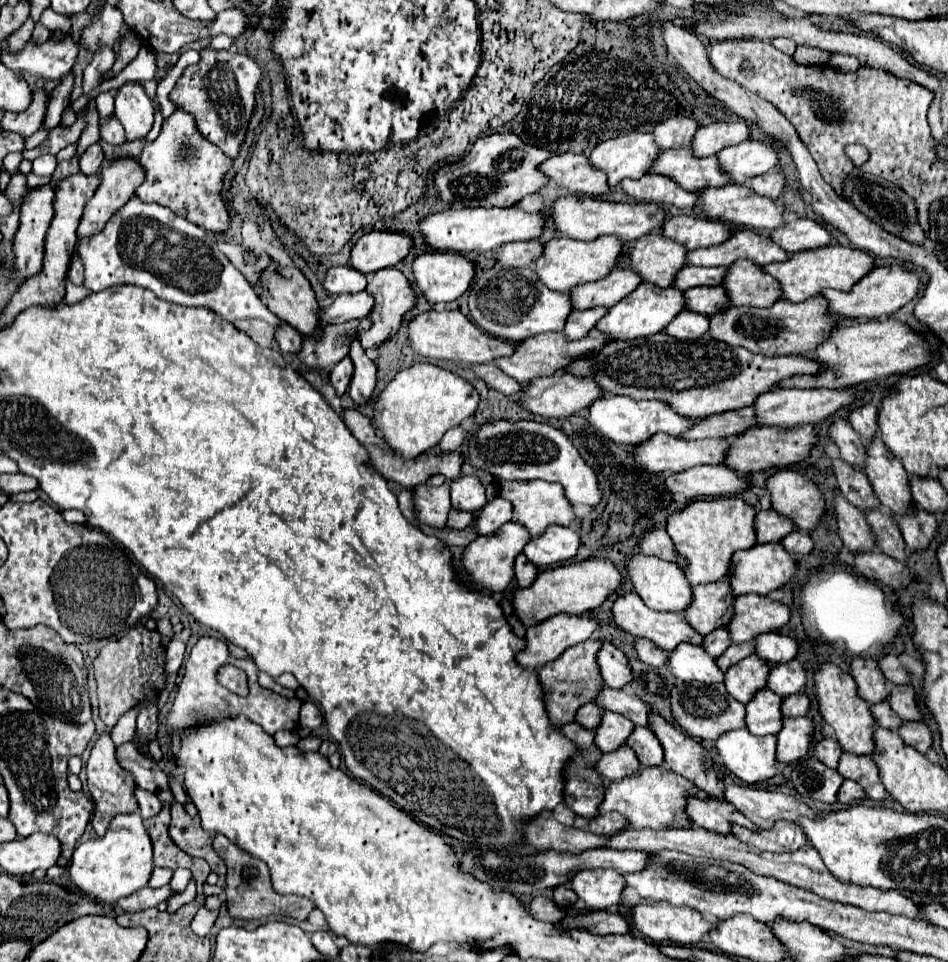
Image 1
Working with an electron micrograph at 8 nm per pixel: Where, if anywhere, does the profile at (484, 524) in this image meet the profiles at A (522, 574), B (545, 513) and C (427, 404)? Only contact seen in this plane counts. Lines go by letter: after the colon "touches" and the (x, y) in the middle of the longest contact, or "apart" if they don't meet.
A: apart
B: touches (511, 505)
C: apart

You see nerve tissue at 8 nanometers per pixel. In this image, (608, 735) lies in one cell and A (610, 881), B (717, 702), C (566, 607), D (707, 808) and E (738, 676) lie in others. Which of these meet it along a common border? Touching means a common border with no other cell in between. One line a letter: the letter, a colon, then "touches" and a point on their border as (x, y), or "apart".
A: apart
B: apart
C: apart
D: apart
E: apart

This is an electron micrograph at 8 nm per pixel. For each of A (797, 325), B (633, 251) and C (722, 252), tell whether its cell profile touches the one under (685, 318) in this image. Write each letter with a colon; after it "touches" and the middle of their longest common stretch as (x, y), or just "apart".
A: touches (708, 325)
B: apart
C: apart

